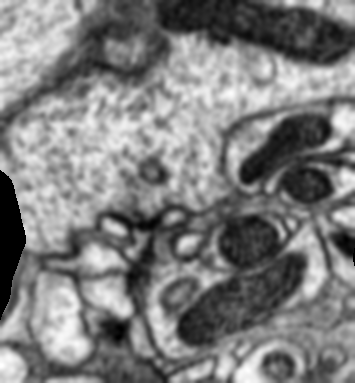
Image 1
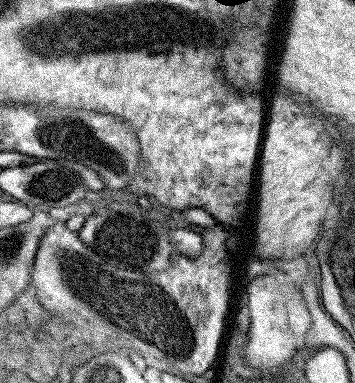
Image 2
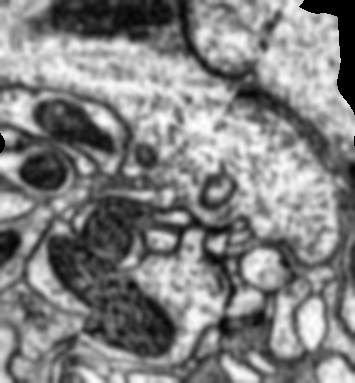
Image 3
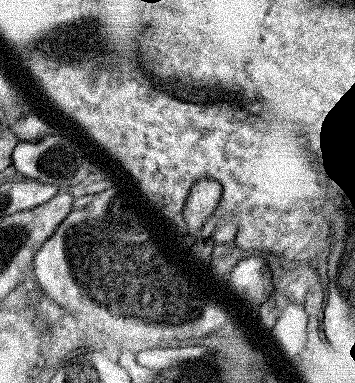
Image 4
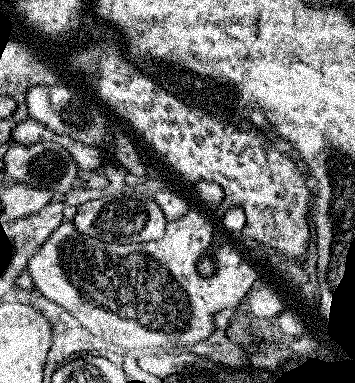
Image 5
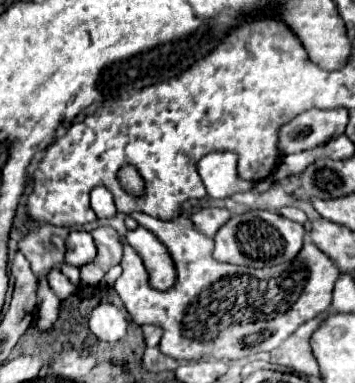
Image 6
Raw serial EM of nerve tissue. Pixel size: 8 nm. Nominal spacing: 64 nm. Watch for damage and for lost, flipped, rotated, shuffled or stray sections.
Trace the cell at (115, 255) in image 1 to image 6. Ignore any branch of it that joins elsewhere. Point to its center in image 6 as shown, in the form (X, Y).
(80, 250)

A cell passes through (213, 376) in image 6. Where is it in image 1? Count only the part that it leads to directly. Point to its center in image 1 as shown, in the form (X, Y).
(195, 374)

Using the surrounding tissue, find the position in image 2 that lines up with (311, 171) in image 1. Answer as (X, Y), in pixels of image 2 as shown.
(50, 171)

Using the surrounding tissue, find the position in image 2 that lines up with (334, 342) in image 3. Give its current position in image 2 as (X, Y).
(323, 335)

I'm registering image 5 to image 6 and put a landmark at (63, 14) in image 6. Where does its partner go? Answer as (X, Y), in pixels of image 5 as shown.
(279, 25)

